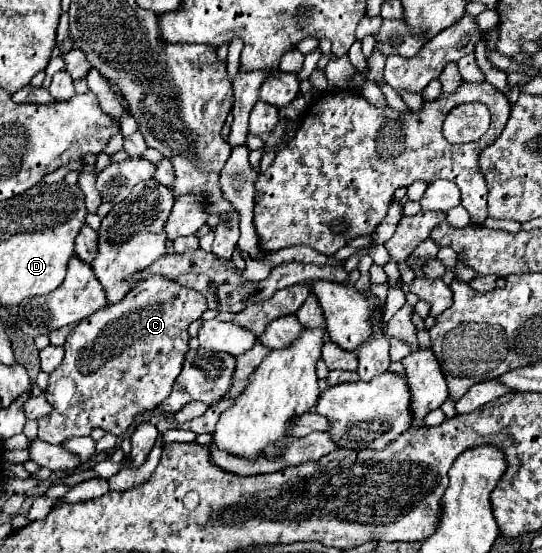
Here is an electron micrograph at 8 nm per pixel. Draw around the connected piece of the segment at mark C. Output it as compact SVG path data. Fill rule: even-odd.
M151 275L139 281L121 303L105 307L81 321L67 337L65 363L51 373L45 395L49 397L49 403L53 403L53 411L49 417L39 419L39 439L61 445L65 439L89 435L93 427L101 427L115 435L127 431L137 413L155 409L169 395L173 381L183 367L185 353L189 351L187 327L191 321L199 319L205 309L207 303L199 291L169 281L169 277Z

